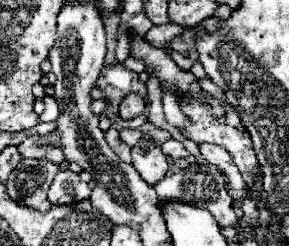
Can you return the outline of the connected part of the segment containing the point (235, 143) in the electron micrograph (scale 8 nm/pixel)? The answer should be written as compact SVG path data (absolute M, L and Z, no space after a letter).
M205 93L205 99L207 99L207 103L211 105L211 109L203 107L201 103L197 103L195 99L189 99L189 97L183 97L183 99L181 99L181 111L183 111L183 113L191 119L191 123L193 123L189 129L181 129L181 133L187 135L189 139L193 139L195 143L207 141L207 143L217 143L217 145L225 147L225 149L231 153L235 165L239 167L239 171L241 171L241 175L243 175L243 179L245 179L245 183L251 187L253 181L255 181L255 175L259 175L259 163L257 163L257 159L255 159L255 151L253 151L251 137L249 137L249 135L243 135L241 131L237 131L237 129L233 129L233 127L229 127L229 125L225 123L225 113L223 113L223 109L219 107L217 99L213 99L213 97L207 95L207 93Z

